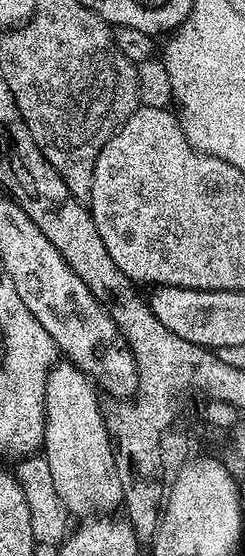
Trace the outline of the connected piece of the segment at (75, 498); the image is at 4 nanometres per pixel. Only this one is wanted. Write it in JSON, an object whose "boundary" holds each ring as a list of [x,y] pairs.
{"boundary":[[[58,361],[53,364],[53,368],[47,373],[47,389],[45,390],[45,442],[43,444],[43,454],[48,467],[51,468],[51,478],[55,481],[55,493],[59,493],[66,512],[73,517],[85,517],[90,513],[109,513],[114,510],[112,507],[120,508],[122,506],[121,486],[117,480],[117,470],[115,469],[117,456],[113,450],[113,444],[109,438],[109,434],[107,433],[103,406],[101,407],[100,401],[97,400],[97,395],[99,396],[99,391],[93,380],[90,379],[88,375],[83,374],[73,363]]]}

